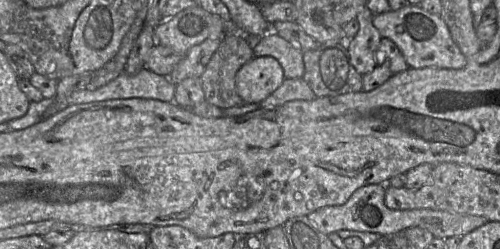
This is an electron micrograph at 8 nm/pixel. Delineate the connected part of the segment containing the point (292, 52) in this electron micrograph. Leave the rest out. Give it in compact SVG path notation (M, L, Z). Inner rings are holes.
M268 32L261 36L252 50L254 57L272 57L276 59L284 71L285 79L303 77L305 72L303 51L276 33Z

